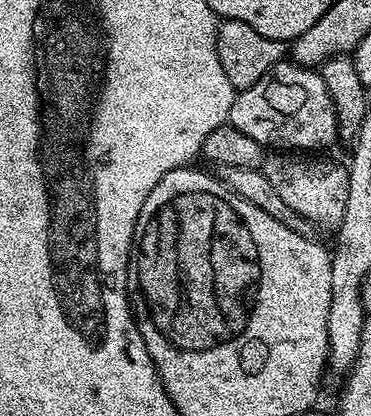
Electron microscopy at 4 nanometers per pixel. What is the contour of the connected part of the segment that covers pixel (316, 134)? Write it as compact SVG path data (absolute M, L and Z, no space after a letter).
M287 58L261 74L253 86L242 89L236 95L229 123L267 150L327 148L339 140L334 103L327 94L320 73Z

